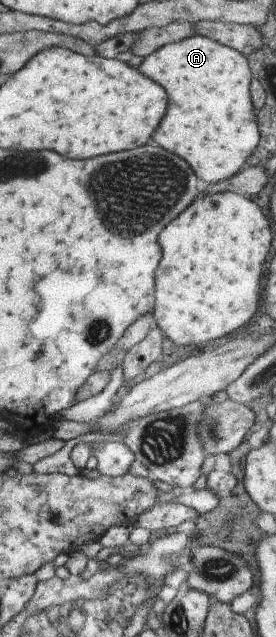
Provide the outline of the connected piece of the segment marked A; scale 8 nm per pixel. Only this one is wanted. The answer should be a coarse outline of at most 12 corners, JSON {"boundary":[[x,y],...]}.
{"boundary":[[193,34],[137,69],[167,96],[151,139],[205,183],[260,140],[246,57]]}

